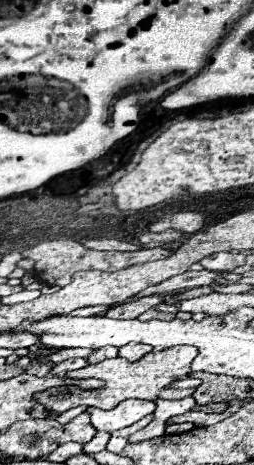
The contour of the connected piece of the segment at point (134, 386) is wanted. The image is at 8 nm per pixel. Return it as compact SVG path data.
M175 346L163 352L151 352L145 354L141 360L137 362L129 362L123 358L113 358L113 360L103 360L99 364L89 364L81 370L73 370L67 372L65 378L97 378L103 380L105 386L97 388L97 390L81 390L79 386L61 386L61 390L45 390L45 394L37 394L37 402L41 402L47 410L51 412L65 412L73 406L85 404L85 406L97 406L103 410L115 408L119 402L129 400L129 398L145 398L145 400L155 400L157 396L161 398L187 398L193 394L193 390L167 390L165 386L175 380L175 378L187 378L187 374L191 372L189 364L191 360L197 356L197 348L193 346Z

